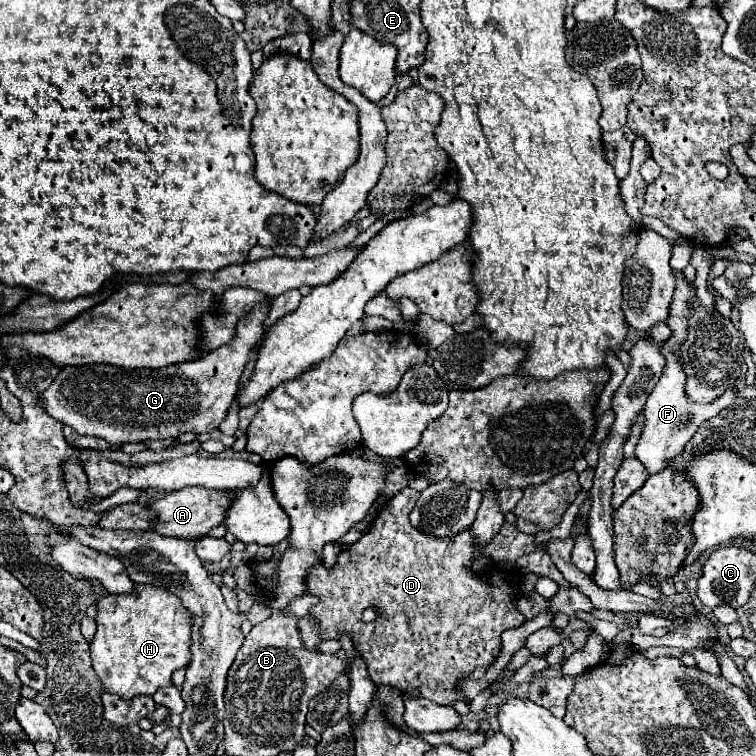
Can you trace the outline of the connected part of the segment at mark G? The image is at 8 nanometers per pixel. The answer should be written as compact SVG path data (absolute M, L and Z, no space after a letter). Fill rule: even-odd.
M270 300L258 304L236 324L234 342L192 362L170 364L160 370L126 370L106 364L66 366L44 396L40 396L38 404L78 434L104 438L108 444L164 440L176 438L182 432L212 432L220 426L236 398L238 380L250 350L262 338L268 304Z

